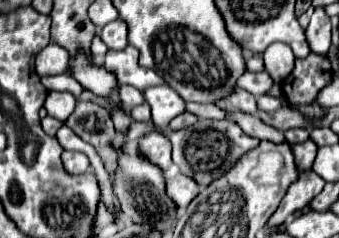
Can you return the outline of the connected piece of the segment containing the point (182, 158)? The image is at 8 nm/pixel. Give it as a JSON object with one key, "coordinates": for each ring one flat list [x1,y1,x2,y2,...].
{"coordinates":[[199,118,193,126,183,128,183,130,171,130,171,128,157,128,153,122,131,122,129,128,125,130,125,134,117,134,117,142,119,144,133,144,135,140,139,140,141,136,149,134,149,132,161,132,165,134,171,144,173,144,173,162,181,168,181,172,185,176,191,176,199,186,209,186,213,180,221,178,229,168,233,168,233,164,247,154,249,150,253,150,259,140,247,136,235,122,231,120,205,120]]}

